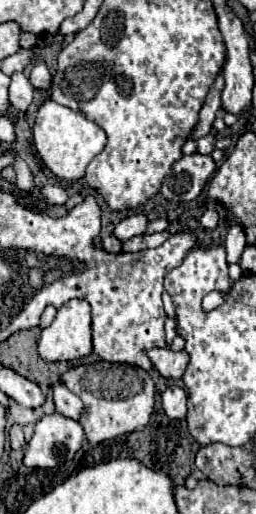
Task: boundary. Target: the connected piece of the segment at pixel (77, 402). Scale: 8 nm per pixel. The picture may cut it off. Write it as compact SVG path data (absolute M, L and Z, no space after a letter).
M57 383L53 387L53 401L55 401L55 407L61 415L73 419L73 421L81 421L81 415L83 415L83 403L77 395L73 395L63 383Z

